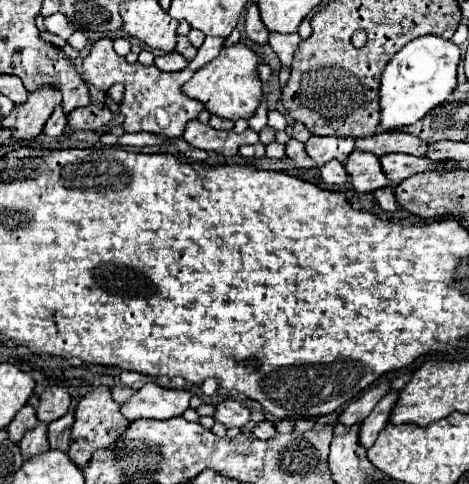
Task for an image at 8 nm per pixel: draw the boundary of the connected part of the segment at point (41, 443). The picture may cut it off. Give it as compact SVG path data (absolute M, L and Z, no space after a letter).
M38 422L38 426L36 426L34 430L28 430L28 432L24 434L24 438L22 438L20 444L18 444L24 460L28 460L28 458L32 458L32 456L36 456L36 454L40 454L40 452L46 452L46 450L50 448L46 430L48 430L48 424Z

